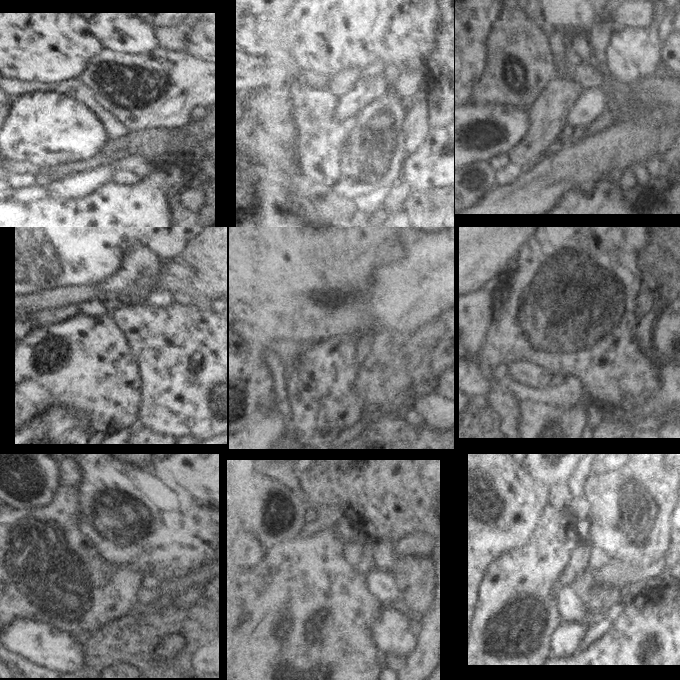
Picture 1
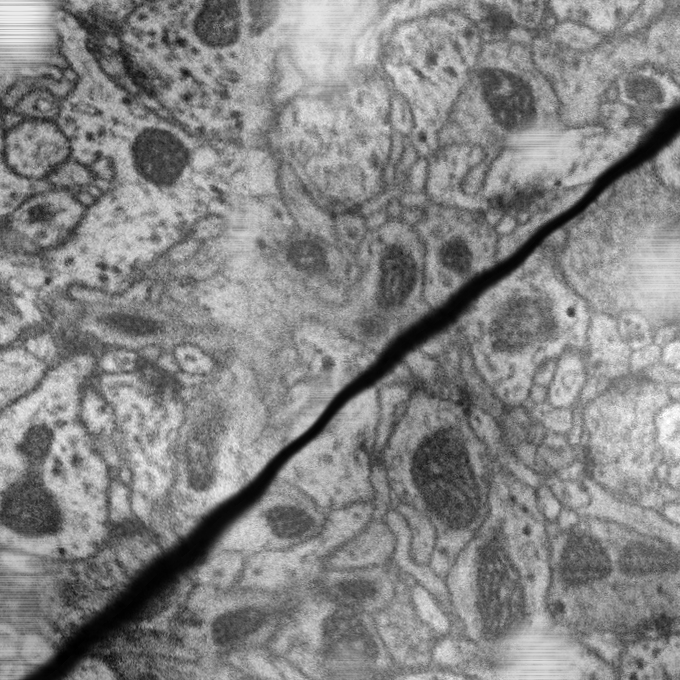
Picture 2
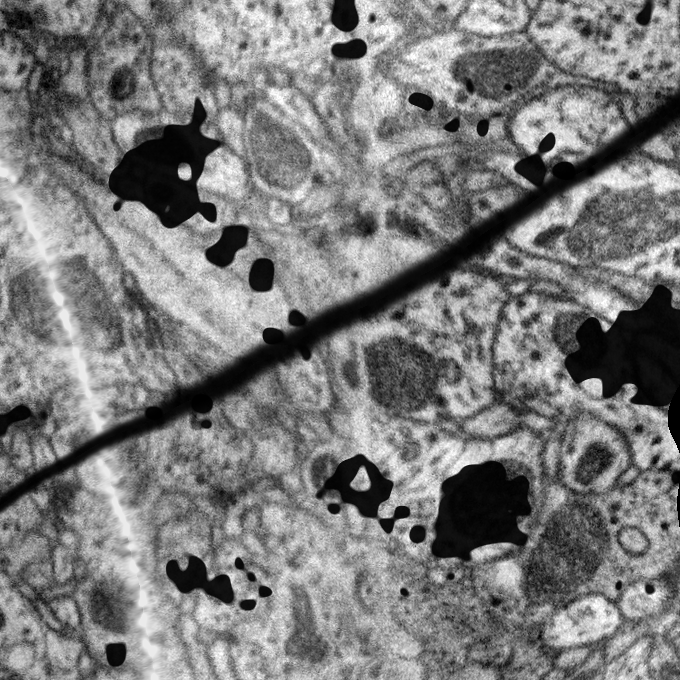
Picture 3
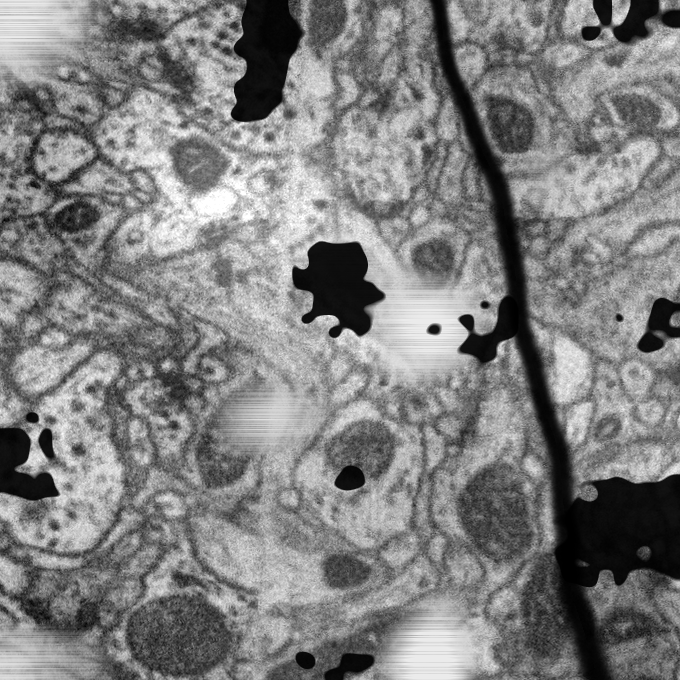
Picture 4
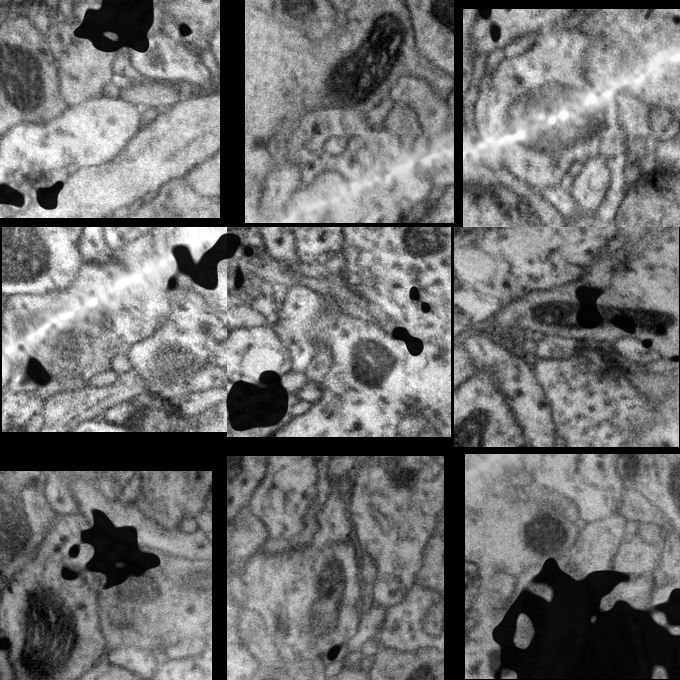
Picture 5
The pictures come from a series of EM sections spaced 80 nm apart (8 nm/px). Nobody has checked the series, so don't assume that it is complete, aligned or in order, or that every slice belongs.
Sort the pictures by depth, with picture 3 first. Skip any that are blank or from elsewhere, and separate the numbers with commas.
3, 1, 5, 2, 4

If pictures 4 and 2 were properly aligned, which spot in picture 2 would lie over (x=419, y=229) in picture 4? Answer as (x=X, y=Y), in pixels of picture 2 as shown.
(x=381, y=224)

